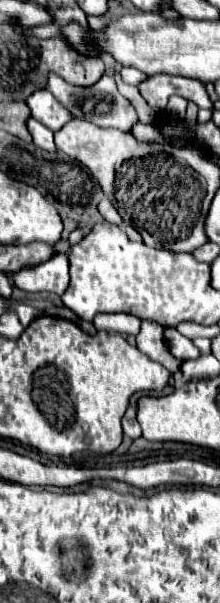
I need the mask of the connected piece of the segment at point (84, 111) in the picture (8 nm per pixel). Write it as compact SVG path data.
M49 73L49 81L47 81L47 91L53 93L53 97L77 119L85 119L85 121L91 121L99 127L113 127L113 129L119 129L119 131L129 131L131 125L135 125L137 121L137 113L133 109L133 105L117 91L117 85L115 85L115 79L111 75L105 75L101 77L95 85L89 85L89 87L79 87L79 85L71 85L67 83L65 79L61 79L59 75L55 73Z

